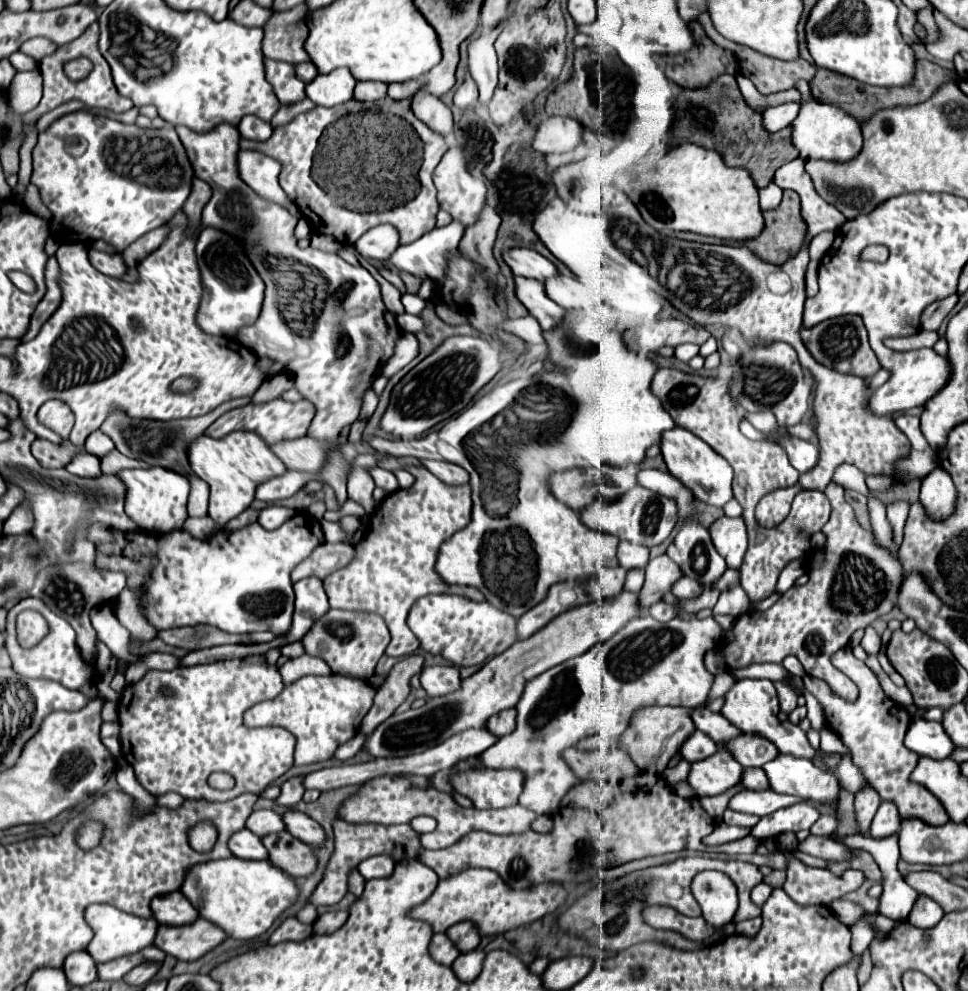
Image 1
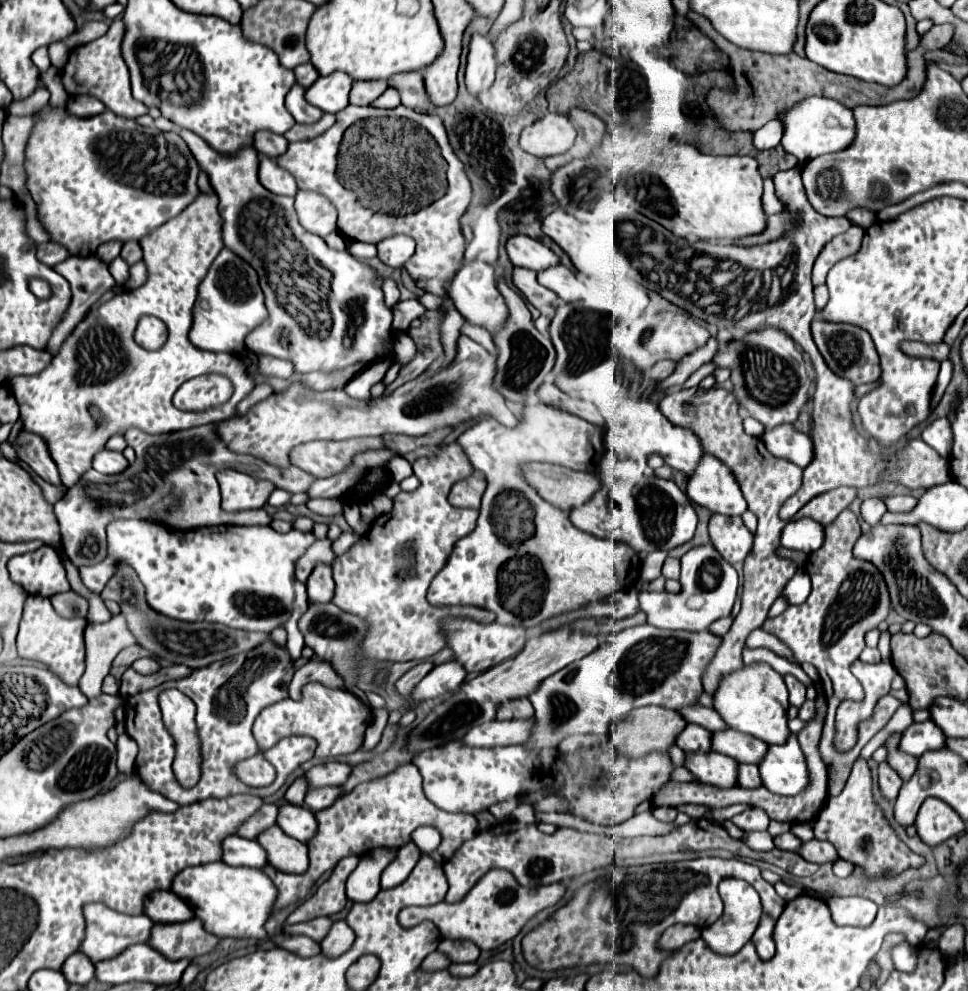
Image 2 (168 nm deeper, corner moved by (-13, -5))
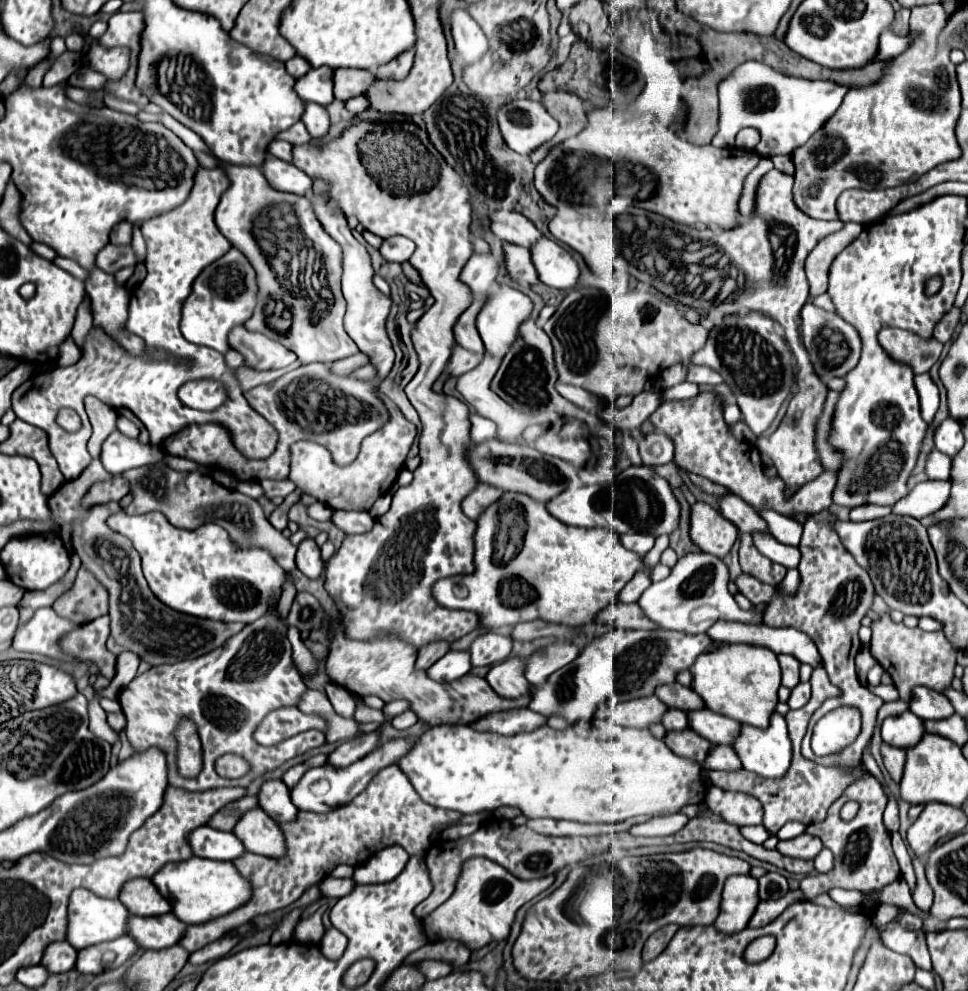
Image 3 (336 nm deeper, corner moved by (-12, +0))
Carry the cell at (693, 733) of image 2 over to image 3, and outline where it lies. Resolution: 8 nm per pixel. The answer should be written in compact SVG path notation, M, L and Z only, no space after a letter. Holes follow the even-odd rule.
M668 709L668 713L662 719L662 725L666 727L666 731L684 731L688 729L688 715L684 711L678 709Z

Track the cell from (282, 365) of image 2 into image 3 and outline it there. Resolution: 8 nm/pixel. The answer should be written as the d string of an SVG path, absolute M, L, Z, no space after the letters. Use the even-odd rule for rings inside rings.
M234 327L230 333L230 347L240 351L246 365L252 369L282 369L296 361L296 355L284 345L268 339L262 333L250 333L244 327Z

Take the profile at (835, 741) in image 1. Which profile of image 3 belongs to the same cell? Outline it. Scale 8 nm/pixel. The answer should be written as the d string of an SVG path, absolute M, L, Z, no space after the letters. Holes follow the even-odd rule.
M906 711L898 717L888 717L882 723L882 739L886 745L896 749L910 749L920 743L924 737L924 721L912 711Z

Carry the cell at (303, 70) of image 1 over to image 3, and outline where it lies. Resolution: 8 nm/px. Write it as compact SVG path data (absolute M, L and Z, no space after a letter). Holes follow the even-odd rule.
M296 55L294 59L288 59L288 61L286 61L286 71L288 71L294 79L298 79L298 77L302 77L302 75L306 75L306 73L310 71L310 63L308 63L304 57Z

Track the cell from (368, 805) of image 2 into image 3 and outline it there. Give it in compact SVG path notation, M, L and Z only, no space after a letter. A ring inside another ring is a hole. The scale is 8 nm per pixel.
M388 765L378 771L368 787L348 805L334 807L334 811L328 813L300 811L298 823L282 827L286 845L290 847L286 859L270 859L254 853L246 853L242 855L242 859L236 859L234 865L238 867L238 871L242 871L242 875L246 875L246 879L254 883L254 899L246 903L246 907L240 907L234 915L226 915L226 919L214 919L214 923L204 923L198 927L192 925L180 945L188 949L188 953L198 951L204 945L220 939L228 931L246 925L258 915L266 915L292 905L310 885L324 881L336 865L346 863L358 867L384 847L400 845L410 855L424 855L431 847L430 835L458 823L460 819L462 813L458 811L436 809L424 803L406 773L398 765Z

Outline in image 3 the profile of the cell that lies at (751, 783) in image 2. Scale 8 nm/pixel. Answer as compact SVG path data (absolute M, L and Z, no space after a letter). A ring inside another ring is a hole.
M716 747L710 751L710 759L706 759L706 769L720 769L720 771L740 771L742 763L732 747Z

